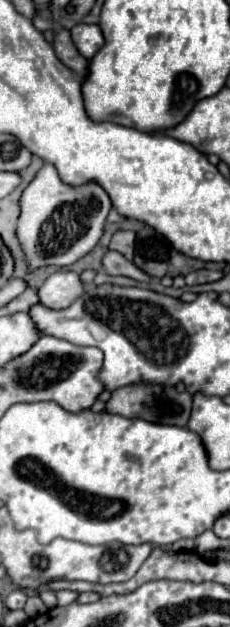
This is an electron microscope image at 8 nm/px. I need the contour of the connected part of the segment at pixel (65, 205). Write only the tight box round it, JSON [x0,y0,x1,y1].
[17,164,111,268]

